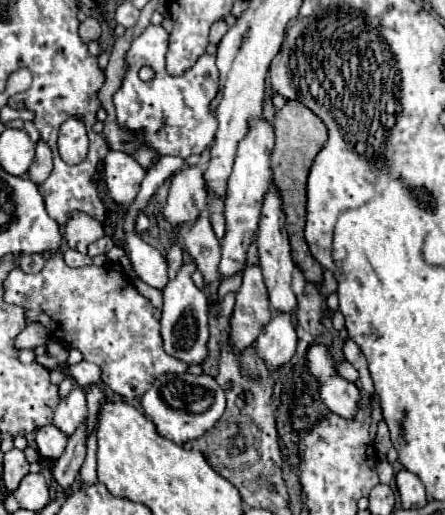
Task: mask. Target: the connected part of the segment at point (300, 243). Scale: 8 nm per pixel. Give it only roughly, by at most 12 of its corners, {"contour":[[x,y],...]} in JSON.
{"contour":[[302,102],[272,120],[274,186],[292,258],[312,284],[322,266],[304,240],[306,178],[328,134]]}

